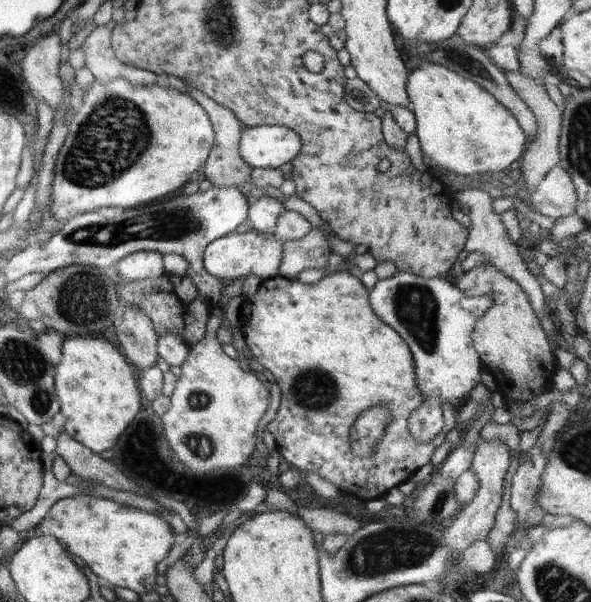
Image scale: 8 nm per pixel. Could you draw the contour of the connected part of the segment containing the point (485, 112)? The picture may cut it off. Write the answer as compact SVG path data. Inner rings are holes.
M424 63L407 78L416 131L424 156L469 179L475 174L510 170L526 150L527 137L512 113L490 93L442 65Z

